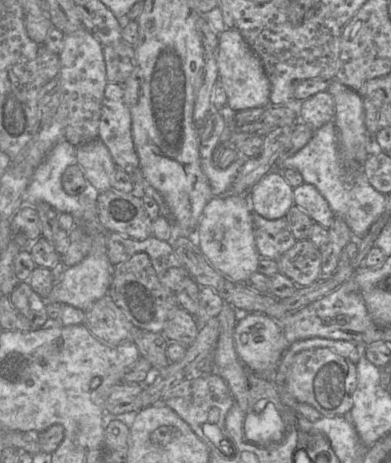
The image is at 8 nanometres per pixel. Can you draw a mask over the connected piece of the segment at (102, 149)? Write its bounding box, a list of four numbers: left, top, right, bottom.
[76,138,117,192]

